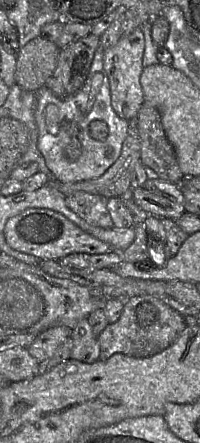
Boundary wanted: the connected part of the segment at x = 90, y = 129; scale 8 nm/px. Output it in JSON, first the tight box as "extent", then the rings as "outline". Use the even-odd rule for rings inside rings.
{"extent":[34,45,129,183],"outline":[[[99,45],[87,80],[75,95],[59,98],[45,86],[34,92],[37,100],[37,147],[50,175],[59,183],[97,179],[118,160],[122,152],[129,121],[120,118],[112,108],[109,81],[103,65],[103,52]],[[72,137],[76,137],[82,146],[81,155],[75,161],[64,155],[64,149]]]}

